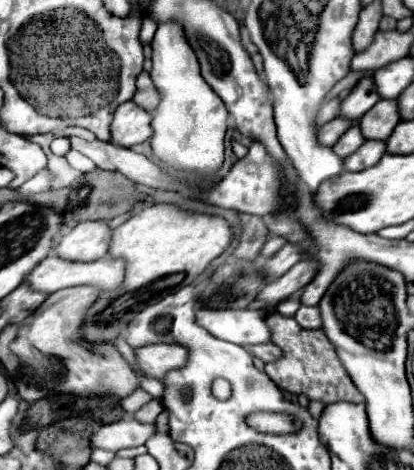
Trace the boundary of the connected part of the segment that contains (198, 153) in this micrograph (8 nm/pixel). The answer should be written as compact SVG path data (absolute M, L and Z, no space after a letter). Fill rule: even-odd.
M176 20L160 22L152 40L152 80L162 94L154 112L152 150L164 164L194 172L198 176L214 176L224 162L224 134L228 110L220 96L200 76L198 56L186 40L184 28Z

